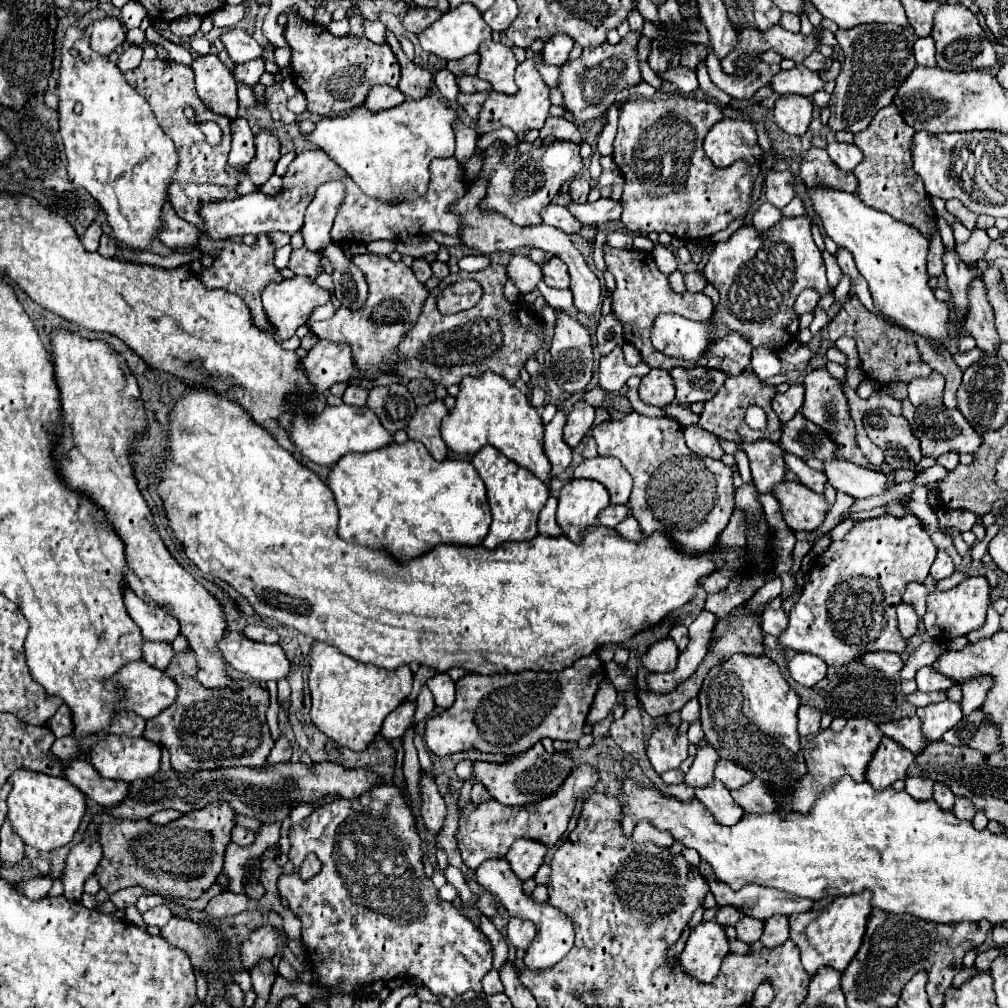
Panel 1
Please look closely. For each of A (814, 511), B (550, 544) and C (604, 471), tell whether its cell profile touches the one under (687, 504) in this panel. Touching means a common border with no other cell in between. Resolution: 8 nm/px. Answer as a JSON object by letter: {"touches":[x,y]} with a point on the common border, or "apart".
{"A":"apart","B":{"touches":[676,547]},"C":{"touches":[625,469]}}

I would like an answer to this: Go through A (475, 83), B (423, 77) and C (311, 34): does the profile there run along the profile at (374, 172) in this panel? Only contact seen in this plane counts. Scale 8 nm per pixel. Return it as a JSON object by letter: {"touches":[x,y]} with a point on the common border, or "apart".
{"A":"apart","B":{"touches":[419,98]},"C":{"touches":[342,113]}}

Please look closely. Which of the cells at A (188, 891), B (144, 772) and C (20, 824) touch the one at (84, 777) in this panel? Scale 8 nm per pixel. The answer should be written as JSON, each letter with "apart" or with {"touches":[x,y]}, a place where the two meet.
{"A":{"touches":[100,806]},"B":{"touches":[106,777]},"C":{"touches":[77,787]}}

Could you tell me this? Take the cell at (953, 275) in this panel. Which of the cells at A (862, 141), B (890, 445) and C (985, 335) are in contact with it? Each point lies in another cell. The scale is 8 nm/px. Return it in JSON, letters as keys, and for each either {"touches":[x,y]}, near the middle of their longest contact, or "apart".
{"A":{"touches":[943,262]},"B":"apart","C":{"touches":[966,294]}}

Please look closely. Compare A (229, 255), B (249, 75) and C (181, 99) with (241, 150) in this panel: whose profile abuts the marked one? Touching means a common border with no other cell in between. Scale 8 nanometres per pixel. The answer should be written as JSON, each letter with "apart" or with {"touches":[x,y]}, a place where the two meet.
{"A":"apart","B":"apart","C":{"touches":[230,148]}}

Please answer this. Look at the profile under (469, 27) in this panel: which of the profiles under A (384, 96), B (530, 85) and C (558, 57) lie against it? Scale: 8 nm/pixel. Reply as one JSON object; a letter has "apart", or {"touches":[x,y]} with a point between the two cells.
{"A":"apart","B":"apart","C":"apart"}

